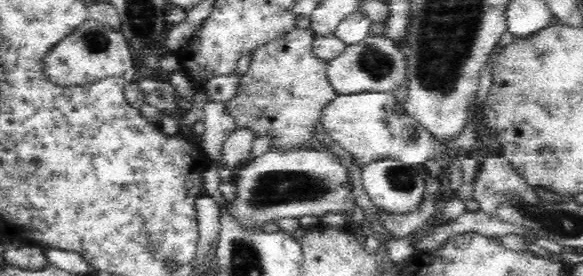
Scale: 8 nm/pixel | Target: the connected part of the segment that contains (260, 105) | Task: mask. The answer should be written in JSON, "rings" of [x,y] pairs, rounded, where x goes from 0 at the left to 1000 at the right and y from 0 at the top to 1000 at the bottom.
{"rings":[[[508,98],[439,178],[408,333],[388,370],[407,460],[427,460],[441,493],[465,496],[465,533],[532,533],[528,511],[540,500],[549,395],[578,344],[557,275],[563,225],[535,196],[540,138],[535,109]]]}

